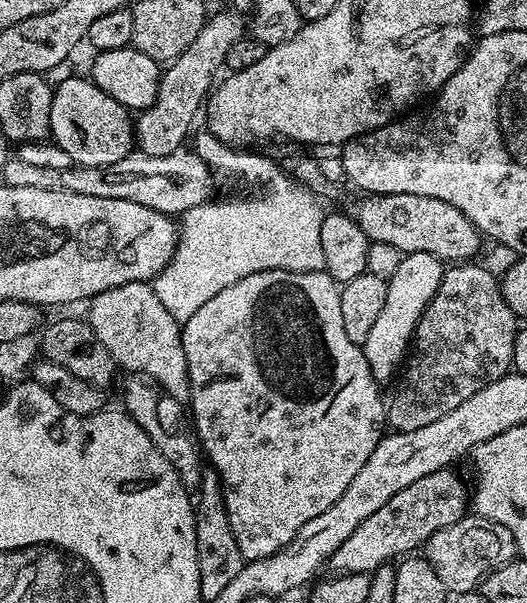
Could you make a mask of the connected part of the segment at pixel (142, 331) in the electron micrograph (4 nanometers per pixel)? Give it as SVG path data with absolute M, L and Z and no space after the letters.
M128 282L119 288L101 292L90 299L87 321L97 341L102 344L120 369L127 369L132 375L153 381L165 393L175 400L186 403L190 394L189 373L187 372L186 356L183 353L181 324L164 308L149 282Z

